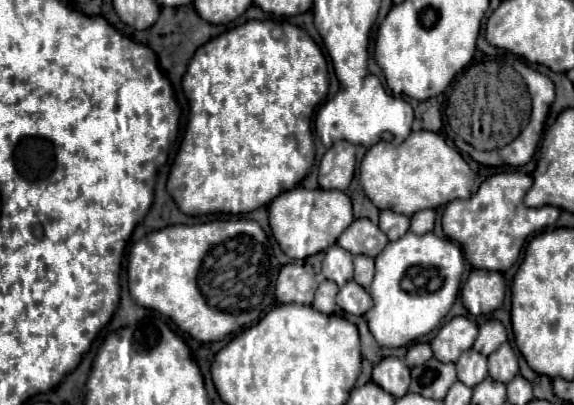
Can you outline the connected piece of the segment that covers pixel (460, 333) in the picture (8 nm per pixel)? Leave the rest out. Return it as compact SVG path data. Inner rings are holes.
M452 317L450 321L446 321L440 327L440 331L430 341L430 345L432 345L434 357L438 361L454 363L462 351L466 351L474 345L476 337L478 337L476 321L472 321L468 317Z

